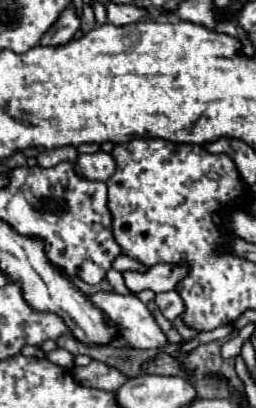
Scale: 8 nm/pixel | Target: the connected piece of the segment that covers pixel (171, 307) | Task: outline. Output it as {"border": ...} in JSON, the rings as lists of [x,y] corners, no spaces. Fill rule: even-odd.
{"border":[[[177,291],[157,293],[155,303],[157,303],[157,307],[161,309],[161,313],[163,313],[169,321],[173,321],[175,317],[179,317],[179,315],[183,313],[183,309],[185,309],[185,305],[183,305],[183,301],[181,301],[181,297],[179,297]]]}

